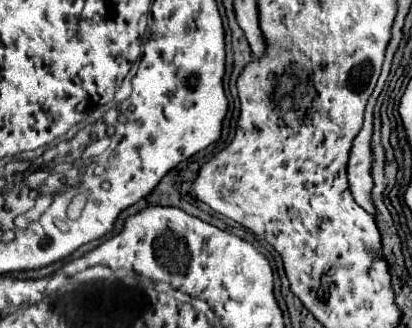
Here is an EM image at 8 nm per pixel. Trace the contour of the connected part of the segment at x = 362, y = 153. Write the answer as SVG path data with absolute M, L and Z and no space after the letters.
M371 95L365 117L363 117L363 127L359 135L353 141L353 147L349 151L349 161L347 161L347 181L349 181L349 191L353 199L367 209L371 215L375 215L375 207L371 205L371 187L373 179L369 175L371 171L371 133L373 133L373 105L375 105L375 95Z

